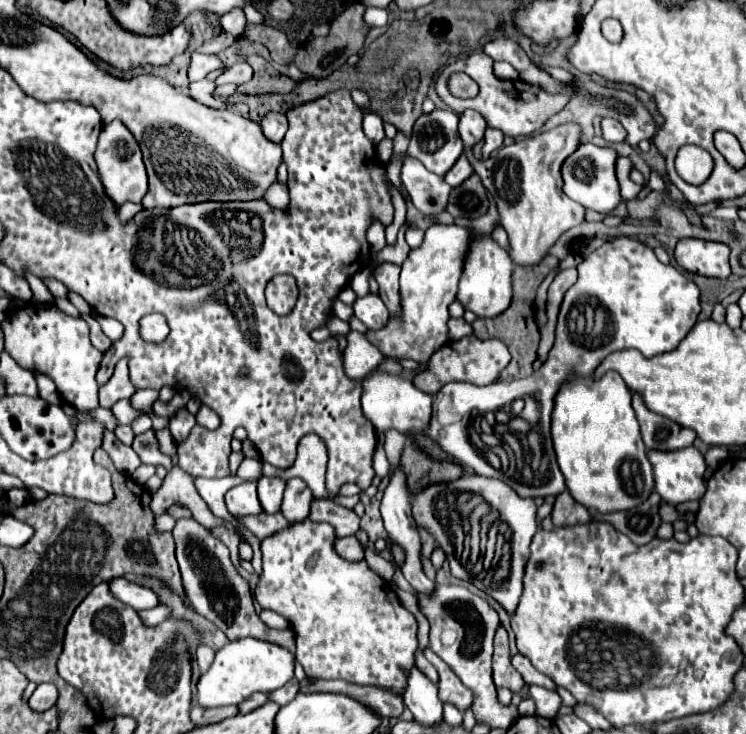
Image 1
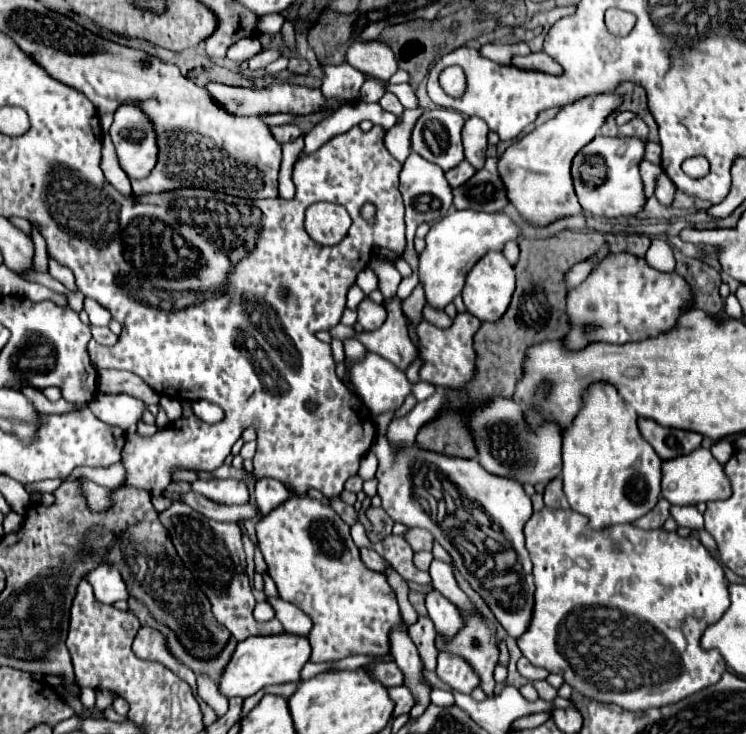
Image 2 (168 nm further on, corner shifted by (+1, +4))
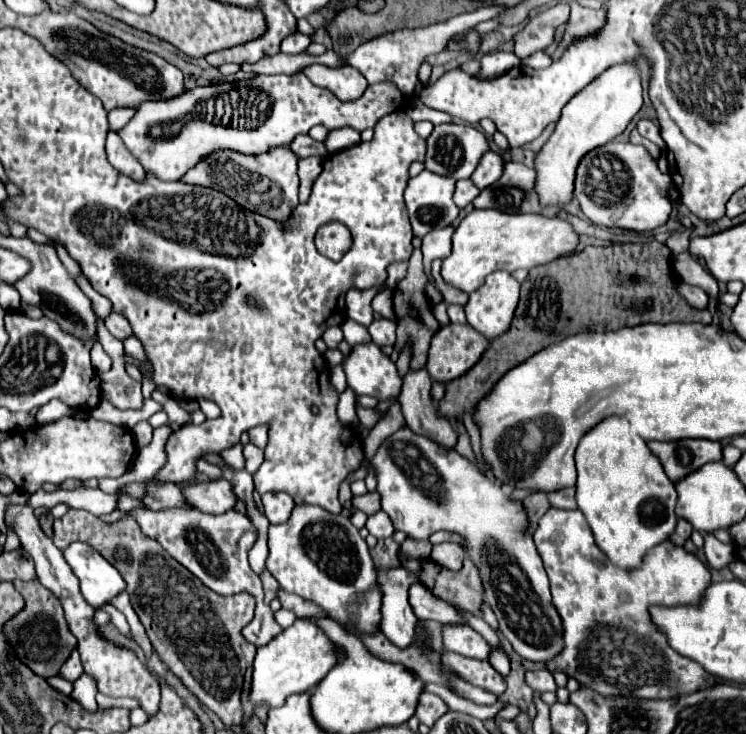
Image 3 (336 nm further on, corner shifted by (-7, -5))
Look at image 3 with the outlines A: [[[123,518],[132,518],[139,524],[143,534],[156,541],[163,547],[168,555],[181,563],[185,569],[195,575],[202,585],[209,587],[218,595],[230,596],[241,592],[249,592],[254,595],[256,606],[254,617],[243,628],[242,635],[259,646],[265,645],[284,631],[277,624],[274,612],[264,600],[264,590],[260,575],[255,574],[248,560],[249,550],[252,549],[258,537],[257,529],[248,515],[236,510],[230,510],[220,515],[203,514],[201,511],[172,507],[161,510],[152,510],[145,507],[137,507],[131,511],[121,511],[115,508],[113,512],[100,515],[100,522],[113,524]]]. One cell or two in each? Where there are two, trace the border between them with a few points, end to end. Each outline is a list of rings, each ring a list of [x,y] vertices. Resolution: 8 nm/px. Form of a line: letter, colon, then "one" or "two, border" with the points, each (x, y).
A: one

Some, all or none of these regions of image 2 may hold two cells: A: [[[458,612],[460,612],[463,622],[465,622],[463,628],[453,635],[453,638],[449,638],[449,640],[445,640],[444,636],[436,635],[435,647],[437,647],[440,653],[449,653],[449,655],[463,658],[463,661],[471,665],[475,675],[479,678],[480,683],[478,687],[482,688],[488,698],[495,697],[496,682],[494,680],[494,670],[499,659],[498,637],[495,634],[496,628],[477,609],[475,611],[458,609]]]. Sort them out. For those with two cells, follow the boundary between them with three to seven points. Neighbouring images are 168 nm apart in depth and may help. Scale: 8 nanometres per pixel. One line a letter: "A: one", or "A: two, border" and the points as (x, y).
A: one

